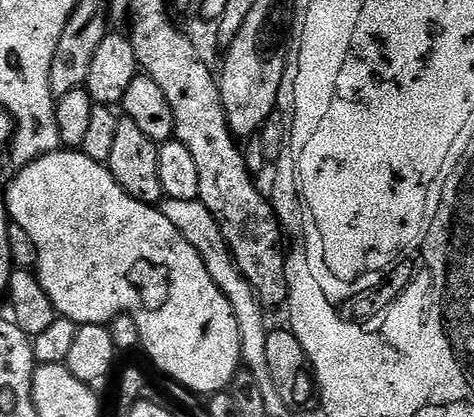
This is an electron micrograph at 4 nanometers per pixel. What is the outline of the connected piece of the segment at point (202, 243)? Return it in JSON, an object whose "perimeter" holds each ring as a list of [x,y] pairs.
{"perimeter":[[[198,198],[194,200],[165,199],[160,209],[163,215],[170,219],[170,222],[173,222],[175,228],[199,254],[206,266],[207,273],[211,276],[211,280],[218,286],[220,292],[227,298],[231,309],[234,310],[235,321],[238,322],[243,369],[257,376],[266,376],[269,372],[269,367],[266,366],[266,338],[269,329],[264,320],[263,314],[265,315],[265,313],[253,294],[252,287],[242,278],[229,255],[214,216],[210,214],[210,210]]]}

